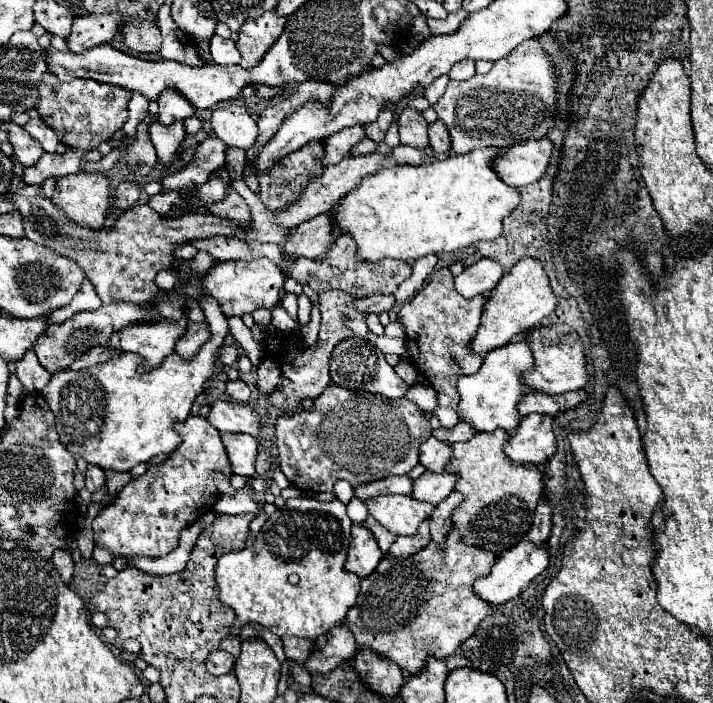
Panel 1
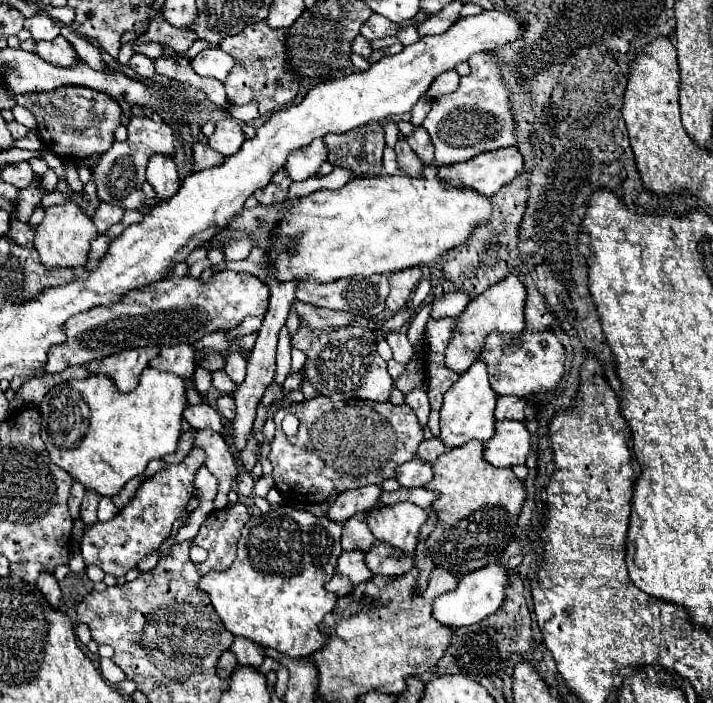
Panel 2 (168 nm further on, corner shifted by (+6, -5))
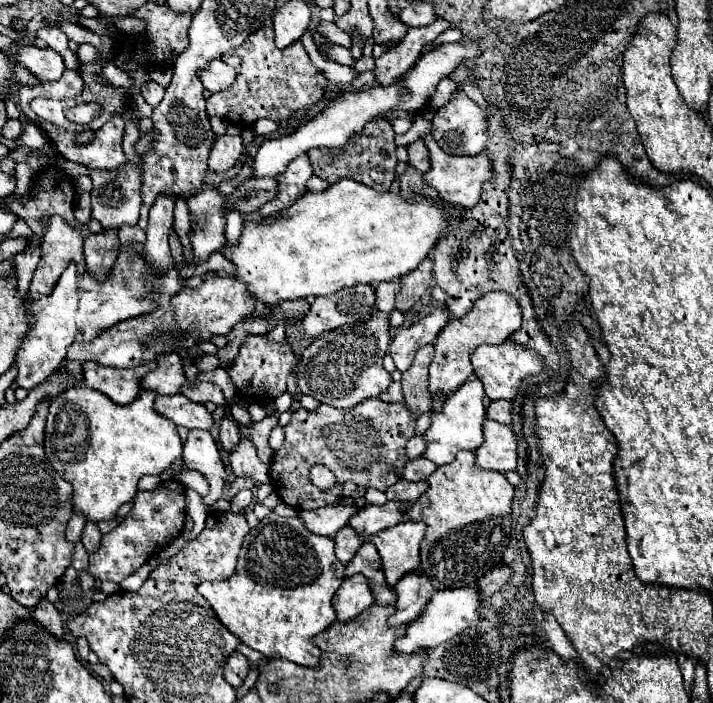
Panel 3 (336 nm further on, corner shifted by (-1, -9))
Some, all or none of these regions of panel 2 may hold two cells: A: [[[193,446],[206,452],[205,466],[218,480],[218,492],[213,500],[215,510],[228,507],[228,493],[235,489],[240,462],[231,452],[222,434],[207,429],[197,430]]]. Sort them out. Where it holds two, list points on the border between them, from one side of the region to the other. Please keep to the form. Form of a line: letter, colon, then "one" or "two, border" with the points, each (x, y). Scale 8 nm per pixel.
A: one

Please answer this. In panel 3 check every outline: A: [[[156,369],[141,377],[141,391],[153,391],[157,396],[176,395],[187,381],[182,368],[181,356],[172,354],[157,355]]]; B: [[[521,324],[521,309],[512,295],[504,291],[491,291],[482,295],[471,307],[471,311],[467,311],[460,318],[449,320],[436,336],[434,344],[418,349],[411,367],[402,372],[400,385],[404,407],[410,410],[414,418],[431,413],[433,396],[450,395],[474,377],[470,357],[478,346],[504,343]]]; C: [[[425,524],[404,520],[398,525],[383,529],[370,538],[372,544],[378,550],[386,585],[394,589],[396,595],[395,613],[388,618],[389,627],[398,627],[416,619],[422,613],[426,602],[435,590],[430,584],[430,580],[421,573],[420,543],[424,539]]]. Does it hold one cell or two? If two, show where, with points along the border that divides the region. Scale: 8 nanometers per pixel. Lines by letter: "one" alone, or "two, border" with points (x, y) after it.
A: one
B: two, border (433, 344), (433, 357), (429, 362), (427, 379), (428, 391), (432, 396)
C: two, border (420, 572), (408, 572), (393, 588)

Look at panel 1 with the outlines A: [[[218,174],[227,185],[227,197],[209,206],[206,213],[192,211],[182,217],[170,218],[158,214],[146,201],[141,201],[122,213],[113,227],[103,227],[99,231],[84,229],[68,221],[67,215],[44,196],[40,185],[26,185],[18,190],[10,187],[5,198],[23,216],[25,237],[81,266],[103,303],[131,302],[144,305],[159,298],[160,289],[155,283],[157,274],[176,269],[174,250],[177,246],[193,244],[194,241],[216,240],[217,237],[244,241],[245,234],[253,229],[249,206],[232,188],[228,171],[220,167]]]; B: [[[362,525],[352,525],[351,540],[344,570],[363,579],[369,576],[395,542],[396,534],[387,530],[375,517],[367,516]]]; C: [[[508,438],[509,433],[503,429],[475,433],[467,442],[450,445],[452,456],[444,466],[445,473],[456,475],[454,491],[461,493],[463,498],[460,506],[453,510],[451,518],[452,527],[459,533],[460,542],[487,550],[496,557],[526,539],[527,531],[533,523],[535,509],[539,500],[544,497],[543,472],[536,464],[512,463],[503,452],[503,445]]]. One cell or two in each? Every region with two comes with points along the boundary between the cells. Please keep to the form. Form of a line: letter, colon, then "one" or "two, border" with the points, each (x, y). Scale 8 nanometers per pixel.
A: two, border (206, 213), (232, 218), (238, 222), (251, 223)
B: two, border (362, 525), (370, 531), (383, 555)
C: one

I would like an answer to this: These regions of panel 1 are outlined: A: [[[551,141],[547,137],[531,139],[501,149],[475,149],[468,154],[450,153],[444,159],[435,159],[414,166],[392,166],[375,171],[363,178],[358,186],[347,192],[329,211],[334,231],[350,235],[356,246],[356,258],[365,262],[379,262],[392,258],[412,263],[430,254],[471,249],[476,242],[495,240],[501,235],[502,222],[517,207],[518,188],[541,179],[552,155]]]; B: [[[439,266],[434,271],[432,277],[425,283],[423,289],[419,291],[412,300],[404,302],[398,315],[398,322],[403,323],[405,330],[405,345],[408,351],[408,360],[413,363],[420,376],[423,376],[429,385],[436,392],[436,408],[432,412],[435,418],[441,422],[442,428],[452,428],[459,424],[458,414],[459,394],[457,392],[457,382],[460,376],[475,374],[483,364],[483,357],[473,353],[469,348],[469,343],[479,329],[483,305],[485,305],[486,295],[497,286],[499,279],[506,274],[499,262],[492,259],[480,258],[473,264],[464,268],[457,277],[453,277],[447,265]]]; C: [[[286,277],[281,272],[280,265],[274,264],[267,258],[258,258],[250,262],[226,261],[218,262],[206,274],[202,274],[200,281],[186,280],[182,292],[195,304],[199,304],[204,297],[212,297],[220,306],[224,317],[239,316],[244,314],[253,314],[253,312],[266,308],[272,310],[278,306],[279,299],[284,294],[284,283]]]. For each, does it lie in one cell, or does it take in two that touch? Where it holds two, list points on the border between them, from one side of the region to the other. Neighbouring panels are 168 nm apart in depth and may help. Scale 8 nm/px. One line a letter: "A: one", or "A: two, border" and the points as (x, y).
A: two, border (500, 149), (490, 162), (490, 167), (506, 185), (517, 188)
B: two, border (454, 278), (454, 289), (462, 297), (469, 299), (474, 295), (485, 295)
C: one

